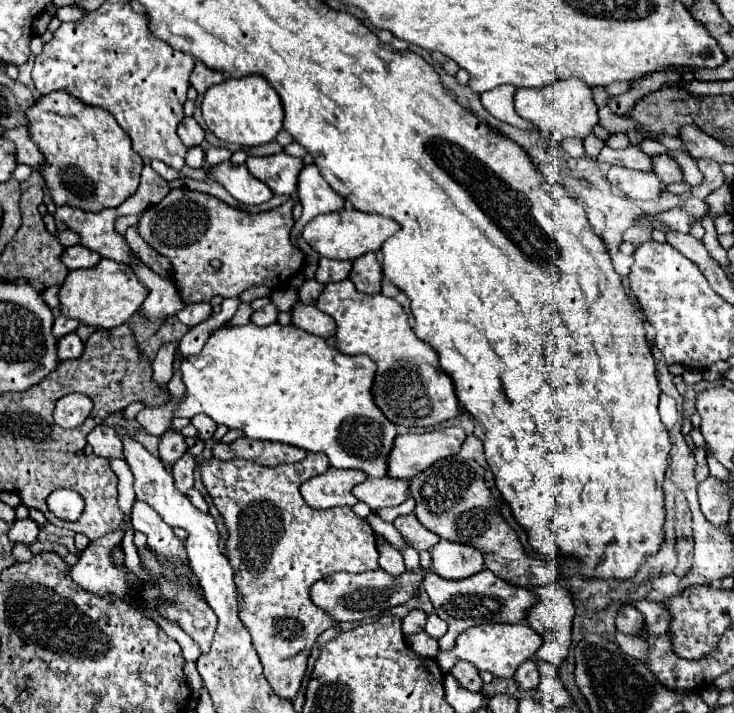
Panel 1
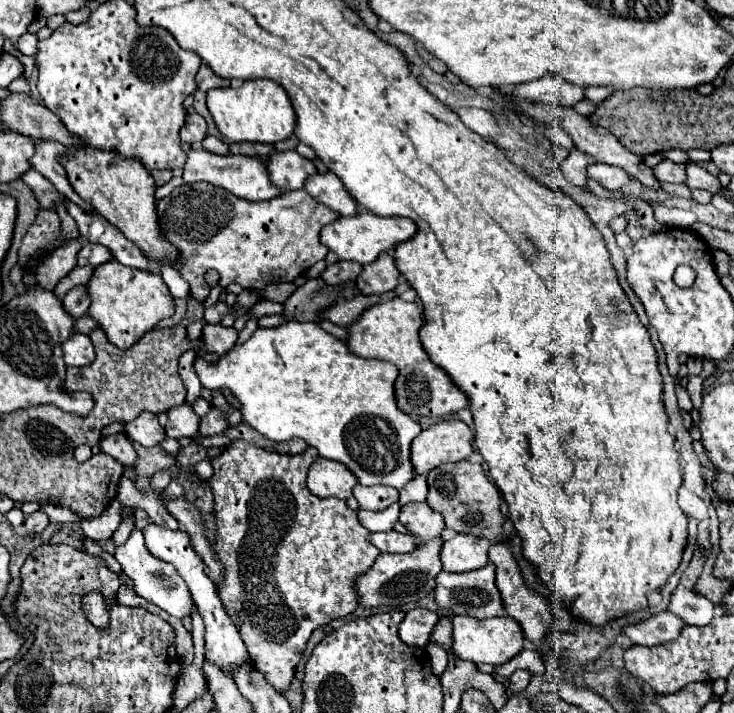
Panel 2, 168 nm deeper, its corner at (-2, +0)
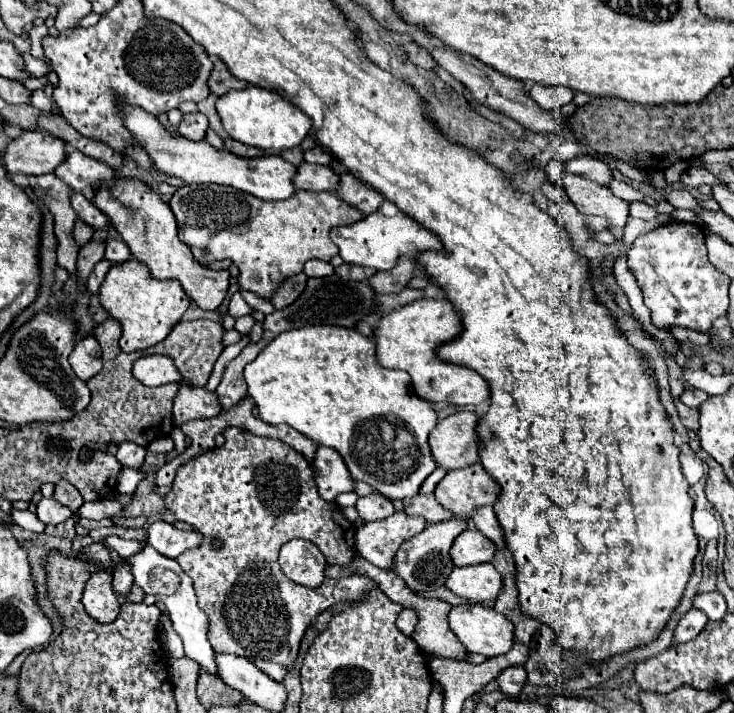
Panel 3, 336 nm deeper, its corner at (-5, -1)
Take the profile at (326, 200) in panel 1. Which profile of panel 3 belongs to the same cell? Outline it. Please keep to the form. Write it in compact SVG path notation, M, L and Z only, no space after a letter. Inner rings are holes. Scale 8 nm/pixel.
M349 173L341 175L341 181L339 181L339 187L337 187L335 193L341 201L351 203L363 215L369 215L369 213L377 211L377 207L383 203L383 197L379 193L375 193L373 189L369 189L365 183L357 181Z

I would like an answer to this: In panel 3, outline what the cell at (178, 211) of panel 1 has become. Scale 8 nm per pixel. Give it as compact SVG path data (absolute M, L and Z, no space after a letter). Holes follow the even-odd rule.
M215 183L213 185L183 185L173 193L169 205L177 219L179 239L193 251L193 257L203 267L209 267L213 261L231 259L233 265L237 265L239 269L239 277L237 277L239 287L253 291L265 299L271 299L271 293L287 277L301 273L305 261L309 259L329 261L333 255L337 255L337 245L333 245L329 239L329 229L333 225L351 225L363 217L357 209L337 199L335 193L331 191L321 191L321 193L297 191L285 201L263 201L253 195L239 193L237 189L215 185Z

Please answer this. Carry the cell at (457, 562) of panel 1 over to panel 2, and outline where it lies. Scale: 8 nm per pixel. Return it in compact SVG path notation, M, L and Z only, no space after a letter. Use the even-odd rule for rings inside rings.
M456 534L452 540L442 544L442 564L446 572L468 572L478 570L488 562L488 538L472 534Z

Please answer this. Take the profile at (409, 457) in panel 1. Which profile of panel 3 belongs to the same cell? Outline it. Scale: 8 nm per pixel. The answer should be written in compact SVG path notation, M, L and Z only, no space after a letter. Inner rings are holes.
M473 411L453 413L437 423L429 435L429 447L437 467L451 471L479 463L479 441L475 435L477 423L479 417Z

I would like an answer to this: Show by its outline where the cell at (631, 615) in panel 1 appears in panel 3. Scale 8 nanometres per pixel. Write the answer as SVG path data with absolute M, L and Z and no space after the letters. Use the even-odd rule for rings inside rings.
M697 609L687 611L687 613L679 619L679 623L677 623L677 627L675 627L673 641L675 641L675 643L687 643L687 641L691 641L693 637L697 637L697 635L701 633L701 629L705 627L705 623L707 623L707 617L705 617L703 613L699 613Z

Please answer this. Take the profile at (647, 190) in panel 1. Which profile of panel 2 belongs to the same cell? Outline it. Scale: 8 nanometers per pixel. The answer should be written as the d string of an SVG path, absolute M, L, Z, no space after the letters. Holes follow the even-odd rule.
M592 162L586 170L588 170L588 178L600 182L608 190L620 190L630 180L630 176L622 168L600 164L600 162Z

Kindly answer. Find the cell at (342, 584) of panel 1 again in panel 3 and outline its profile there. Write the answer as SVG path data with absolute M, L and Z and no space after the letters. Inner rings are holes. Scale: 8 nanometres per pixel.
M449 519L443 523L435 523L435 525L427 525L419 535L415 535L413 539L405 541L399 551L395 553L395 561L393 561L393 573L397 577L401 577L405 581L405 585L413 591L413 593L425 593L431 589L437 589L441 585L445 585L447 575L453 569L453 561L449 557L449 549L455 541L455 537L459 533L463 533L467 529L467 523L461 519Z

